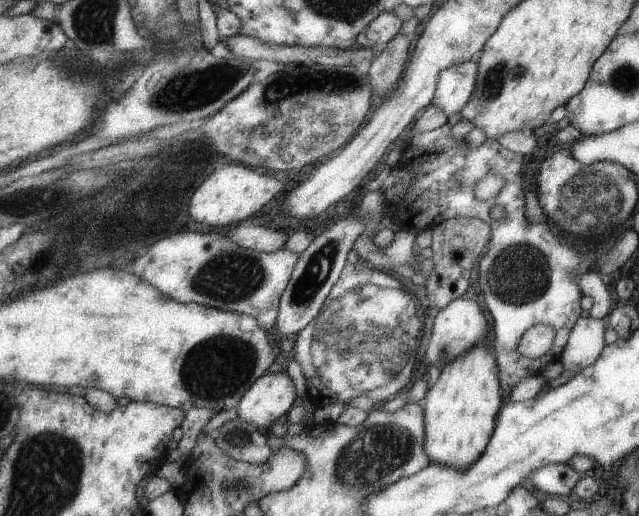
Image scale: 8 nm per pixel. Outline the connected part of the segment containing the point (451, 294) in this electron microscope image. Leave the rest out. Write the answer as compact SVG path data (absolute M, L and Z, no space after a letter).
M457 216L444 220L431 230L434 269L426 279L424 288L428 292L430 306L442 310L468 290L472 276L470 272L474 270L476 258L482 256L490 242L491 228L482 219Z

